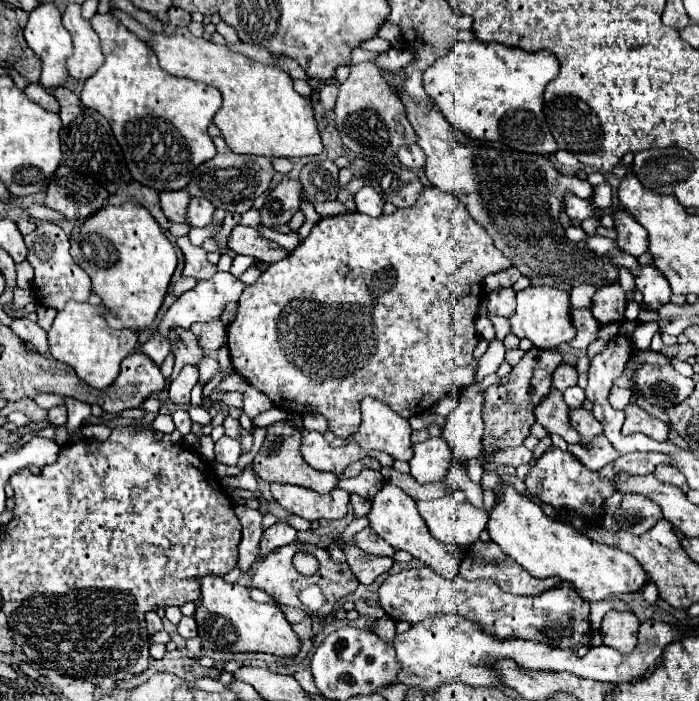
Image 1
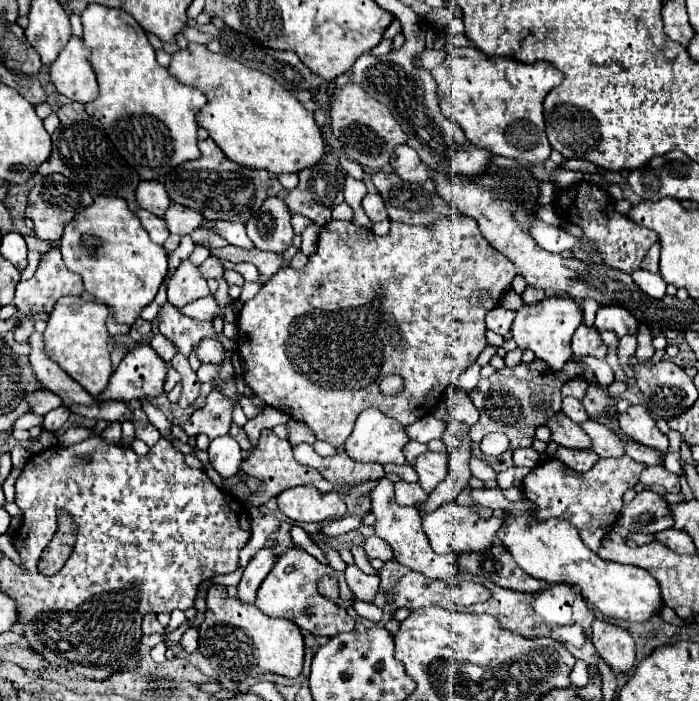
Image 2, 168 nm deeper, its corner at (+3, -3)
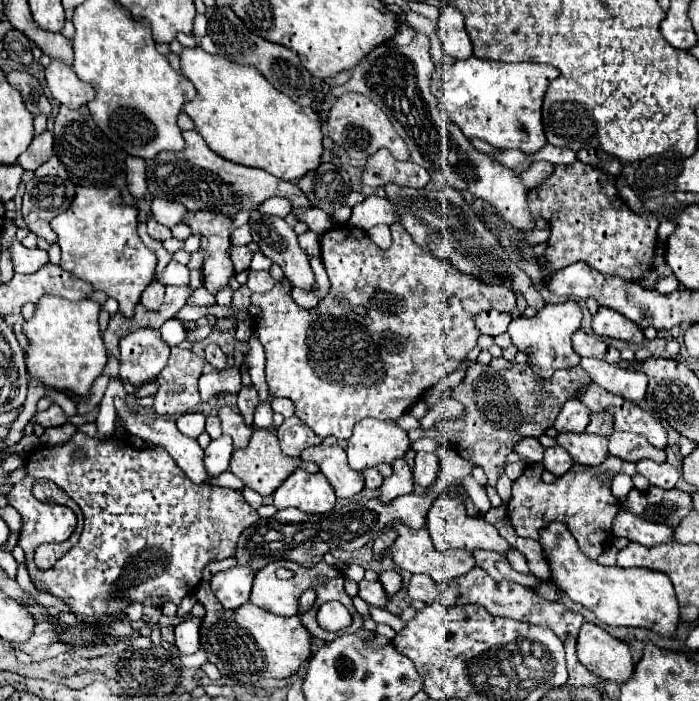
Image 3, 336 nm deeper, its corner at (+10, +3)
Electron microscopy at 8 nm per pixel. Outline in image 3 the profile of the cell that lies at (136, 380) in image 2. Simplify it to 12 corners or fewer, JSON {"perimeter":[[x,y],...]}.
{"perimeter":[[154,329],[120,341],[120,379],[140,387],[166,367]]}

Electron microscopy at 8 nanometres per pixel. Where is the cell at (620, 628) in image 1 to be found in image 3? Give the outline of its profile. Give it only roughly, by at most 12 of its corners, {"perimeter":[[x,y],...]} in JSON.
{"perimeter":[[594,623],[580,627],[576,653],[602,679],[624,683],[630,647]]}

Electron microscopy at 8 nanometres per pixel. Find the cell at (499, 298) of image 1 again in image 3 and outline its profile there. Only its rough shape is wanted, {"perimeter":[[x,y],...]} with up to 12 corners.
{"perimeter":[[488,309],[476,315],[476,327],[490,337],[506,333],[510,313]]}

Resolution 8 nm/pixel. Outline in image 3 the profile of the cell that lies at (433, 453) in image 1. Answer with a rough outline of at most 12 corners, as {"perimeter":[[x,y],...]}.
{"perimeter":[[416,453],[416,485],[430,487],[438,477],[436,453]]}

